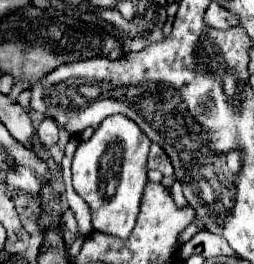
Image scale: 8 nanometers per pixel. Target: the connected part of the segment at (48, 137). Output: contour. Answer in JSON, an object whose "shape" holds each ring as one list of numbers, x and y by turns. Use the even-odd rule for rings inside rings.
{"shape":[[44,119,38,127,38,137,40,137,42,145,46,145,46,147,52,147,58,143,58,133,60,131,58,131,54,119]]}

